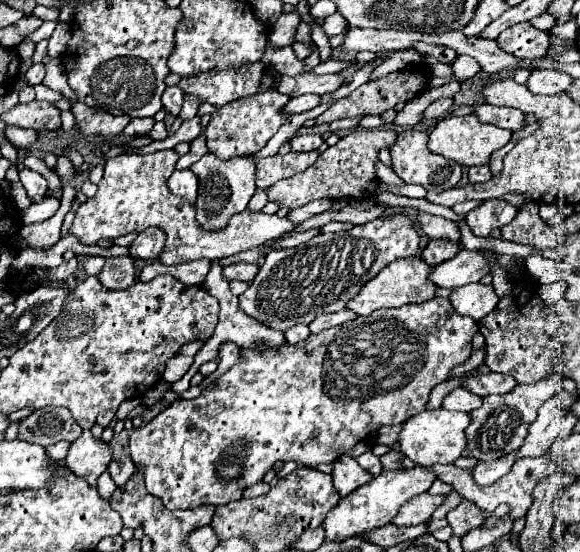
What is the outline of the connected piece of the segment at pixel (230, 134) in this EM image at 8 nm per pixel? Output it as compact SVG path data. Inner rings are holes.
M271 88L261 94L239 98L221 108L215 108L211 114L211 122L205 128L209 150L215 152L215 156L219 156L219 158L247 156L247 154L251 156L251 154L259 152L269 142L269 138L277 132L277 128L287 120L287 116L283 116L283 112L279 112L279 108L283 108L283 104L287 104L287 100L289 100L287 96L283 96L281 92Z

